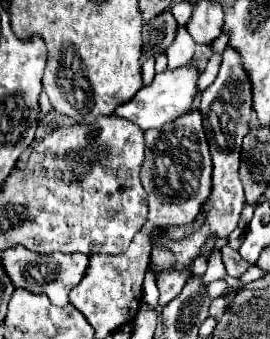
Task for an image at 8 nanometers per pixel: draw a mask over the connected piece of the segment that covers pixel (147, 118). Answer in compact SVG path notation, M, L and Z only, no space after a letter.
M189 62L185 66L179 66L175 70L165 70L161 74L155 74L153 82L149 86L143 86L127 104L123 104L121 108L115 110L117 116L127 118L131 122L135 122L137 126L141 126L143 130L149 128L163 128L169 122L175 122L177 118L193 112L199 108L199 100L197 96L201 94L201 90L197 88L197 80L199 80L199 68Z

